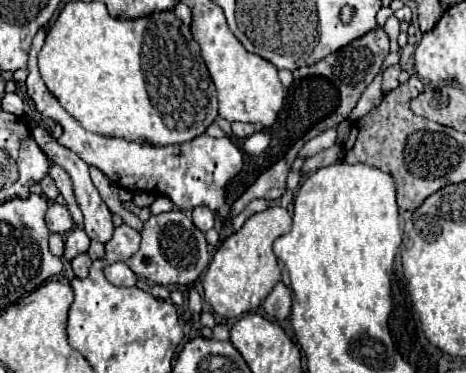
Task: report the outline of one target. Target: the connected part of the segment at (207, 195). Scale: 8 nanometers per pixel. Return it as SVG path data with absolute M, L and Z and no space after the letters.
M41 28L37 36L33 38L31 50L29 50L29 76L27 76L27 92L35 102L37 112L43 116L53 118L63 126L63 136L57 140L61 146L73 150L79 158L83 158L87 164L97 166L113 184L133 190L133 192L151 192L161 194L173 200L173 204L181 210L191 210L195 206L209 206L213 212L221 214L223 218L229 216L229 206L225 204L225 186L227 182L241 172L243 168L243 156L239 148L227 138L211 138L207 134L201 134L193 138L193 142L185 142L181 146L149 146L149 142L129 142L125 138L113 138L113 136L101 136L85 130L61 104L59 100L47 90L45 82L41 80L39 68L37 68L37 54L43 46L45 30Z

